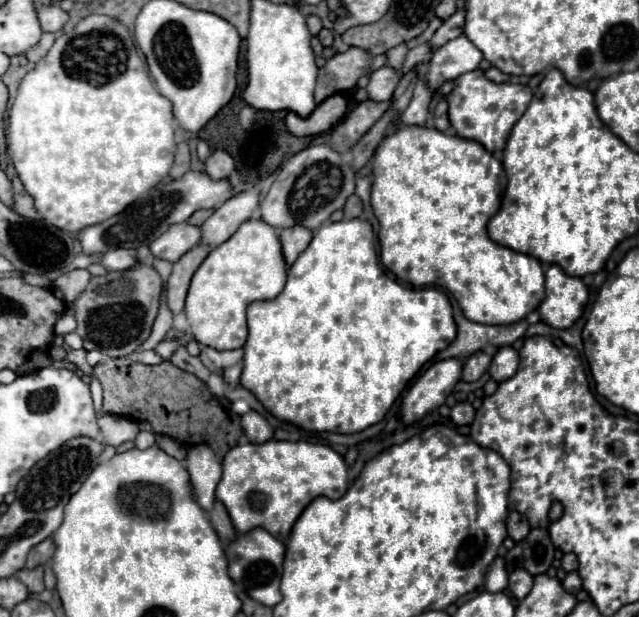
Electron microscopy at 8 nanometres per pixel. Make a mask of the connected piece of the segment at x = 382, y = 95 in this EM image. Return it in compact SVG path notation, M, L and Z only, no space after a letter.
M383 66L383 68L375 70L375 72L371 72L369 86L367 86L369 98L375 100L375 102L391 100L399 80L401 80L401 74L395 68L391 68L391 66Z

